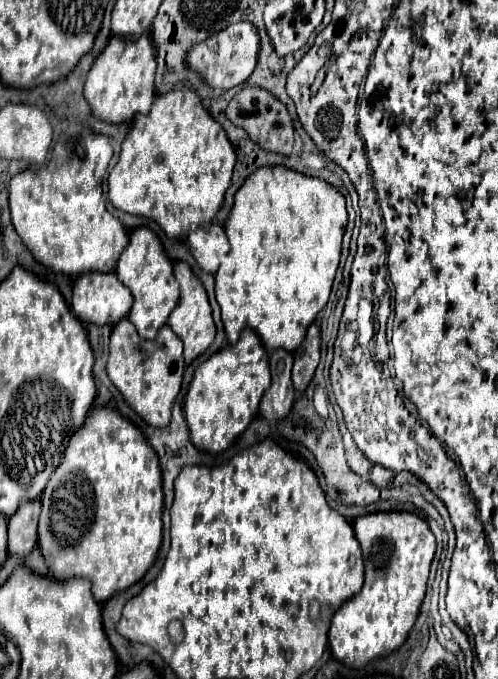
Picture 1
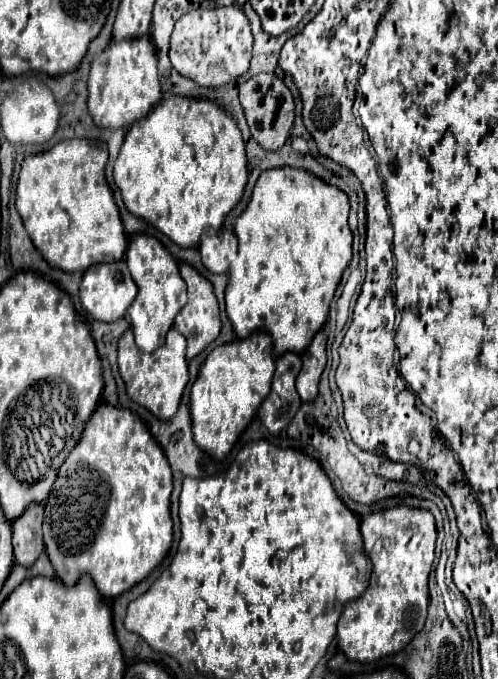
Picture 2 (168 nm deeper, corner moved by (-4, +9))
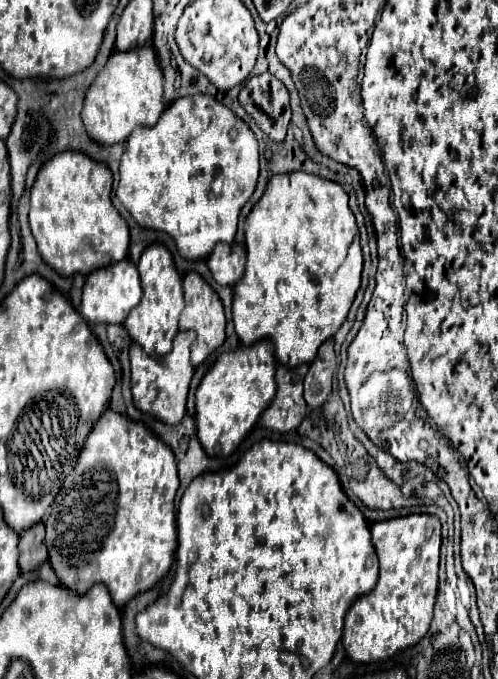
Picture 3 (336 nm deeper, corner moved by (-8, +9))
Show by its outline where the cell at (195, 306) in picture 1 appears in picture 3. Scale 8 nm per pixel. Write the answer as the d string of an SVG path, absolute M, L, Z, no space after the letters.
M190 271L184 277L184 301L186 307L180 315L180 331L194 331L196 333L196 341L192 345L192 365L198 367L210 353L214 353L222 343L224 343L224 307L220 303L220 297L214 293L214 289L194 271Z

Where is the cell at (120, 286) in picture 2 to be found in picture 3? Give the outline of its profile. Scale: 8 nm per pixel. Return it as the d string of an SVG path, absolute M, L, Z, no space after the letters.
M124 259L116 265L108 265L102 269L92 271L86 277L84 283L84 293L82 293L82 305L80 305L80 315L90 323L124 323L128 313L138 305L142 299L142 285L140 285L140 275L136 265L130 259Z

